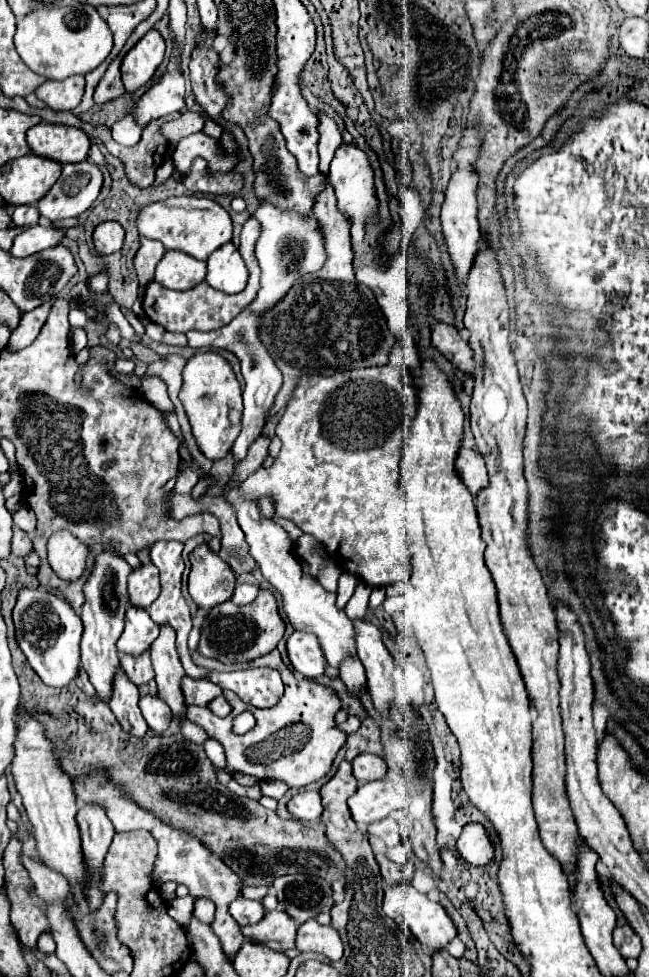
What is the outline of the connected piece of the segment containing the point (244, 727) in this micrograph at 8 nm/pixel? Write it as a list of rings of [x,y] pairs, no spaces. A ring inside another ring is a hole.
[[[250,711],[238,715],[233,722],[233,732],[238,735],[245,734],[255,726],[255,718]]]

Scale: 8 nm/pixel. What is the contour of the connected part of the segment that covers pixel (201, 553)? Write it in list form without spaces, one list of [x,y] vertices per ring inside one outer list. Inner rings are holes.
[[[199,545],[191,551],[189,561],[189,595],[197,607],[211,609],[231,599],[235,575],[217,553],[213,553],[207,545]]]

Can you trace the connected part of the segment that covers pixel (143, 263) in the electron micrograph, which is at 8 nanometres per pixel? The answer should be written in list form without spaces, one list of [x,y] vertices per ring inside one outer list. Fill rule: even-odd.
[[[141,237],[141,247],[139,247],[139,251],[135,253],[135,259],[133,259],[135,273],[137,273],[137,279],[139,279],[141,287],[145,287],[153,281],[155,265],[163,257],[163,253],[165,253],[165,247],[159,241]]]

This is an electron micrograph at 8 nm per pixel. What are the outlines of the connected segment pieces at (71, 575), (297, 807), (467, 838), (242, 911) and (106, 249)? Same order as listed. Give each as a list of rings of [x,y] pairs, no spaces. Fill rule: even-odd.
[[[59,531],[49,539],[49,563],[61,579],[75,581],[86,570],[88,547],[69,531]]]
[[[301,791],[287,803],[287,809],[299,821],[317,821],[323,813],[321,795],[317,791]]]
[[[467,823],[457,839],[459,855],[471,865],[487,865],[493,859],[493,847],[487,831],[479,823]]]
[[[239,897],[229,905],[229,913],[243,927],[243,925],[259,923],[265,915],[265,909],[263,909],[261,901],[251,901],[251,899]]]
[[[105,221],[95,227],[93,243],[99,255],[111,255],[123,247],[125,229],[117,221]]]

